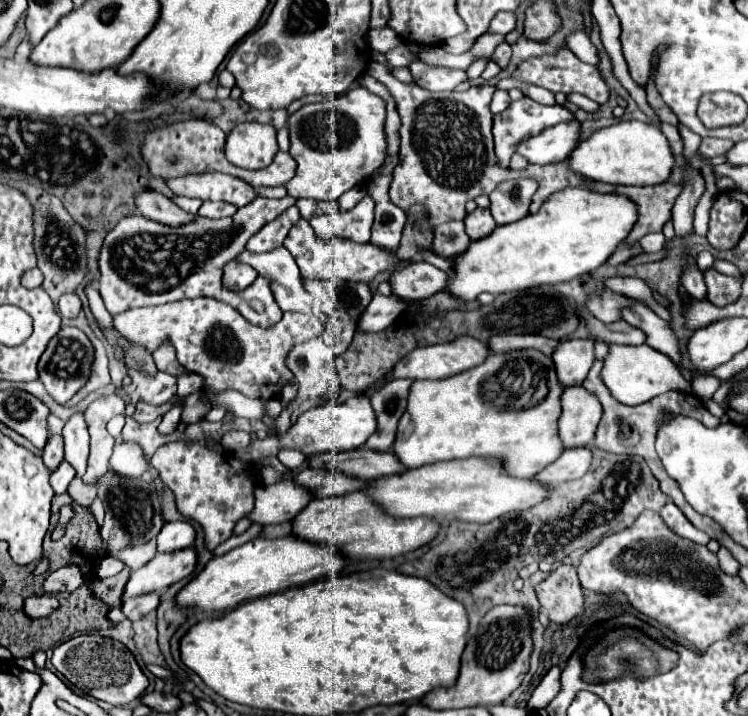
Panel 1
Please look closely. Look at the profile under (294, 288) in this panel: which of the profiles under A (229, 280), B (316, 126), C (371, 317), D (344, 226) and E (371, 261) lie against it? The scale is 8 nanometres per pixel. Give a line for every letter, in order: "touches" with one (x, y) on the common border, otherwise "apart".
A: touches (247, 264)
B: apart
C: apart
D: apart
E: touches (294, 260)

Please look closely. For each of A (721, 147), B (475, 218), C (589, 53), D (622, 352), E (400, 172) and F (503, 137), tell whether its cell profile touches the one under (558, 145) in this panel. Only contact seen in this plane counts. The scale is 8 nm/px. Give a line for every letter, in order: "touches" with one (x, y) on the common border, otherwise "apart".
A: apart
B: apart
C: apart
D: apart
E: touches (547, 164)
F: touches (543, 130)

